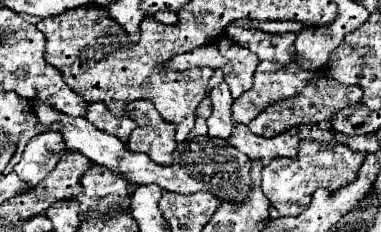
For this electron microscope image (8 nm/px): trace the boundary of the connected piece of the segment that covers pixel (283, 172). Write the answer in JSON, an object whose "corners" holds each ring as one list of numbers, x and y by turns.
{"corners":[[299,141,297,157,275,157,263,167,263,193,279,215,299,215,309,207,313,191,325,187,339,191,357,179,357,173,365,161,365,153,357,153,347,145,323,145,319,141]]}

